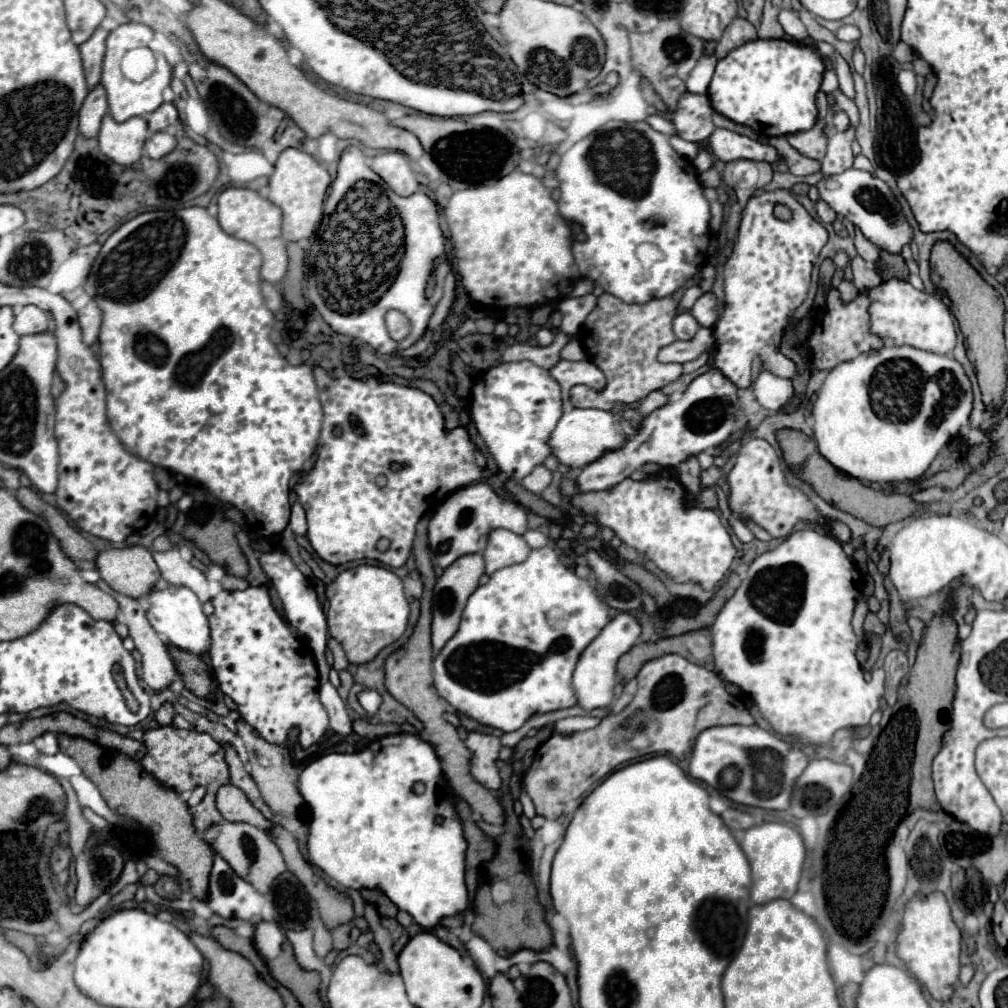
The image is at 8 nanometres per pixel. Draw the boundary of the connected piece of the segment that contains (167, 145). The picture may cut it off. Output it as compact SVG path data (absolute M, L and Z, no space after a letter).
M155 132L147 142L145 142L145 154L151 158L161 158L169 154L175 148L175 136L169 132Z

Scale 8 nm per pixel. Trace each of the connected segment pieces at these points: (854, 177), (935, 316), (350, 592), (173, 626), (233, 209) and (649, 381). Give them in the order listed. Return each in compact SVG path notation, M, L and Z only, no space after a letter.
M849 168L843 174L821 178L817 188L819 188L819 196L839 216L851 220L853 226L857 226L865 234L865 238L873 242L879 250L885 250L889 254L901 254L903 246L913 242L913 226L907 222L905 214L901 212L899 198L879 176L867 170Z
M891 278L877 288L869 290L871 306L871 332L883 338L891 338L895 344L909 344L935 354L949 354L955 348L955 324L947 306L931 294L915 290L909 282Z
M357 566L341 572L327 588L327 628L343 646L351 664L371 662L385 646L397 642L409 620L409 604L403 594L403 582L387 568Z
M159 584L151 594L149 602L153 604L151 610L147 610L147 618L151 626L175 648L191 652L195 656L203 656L211 646L209 636L209 620L203 612L203 604L189 588L177 588L171 584Z
M227 188L227 190L223 190L219 194L217 206L219 206L217 218L219 218L221 228L227 234L253 244L261 252L261 256L263 256L261 278L271 282L271 284L281 282L281 278L287 272L287 250L285 250L287 242L281 236L281 208L277 208L271 200L263 198L259 192L249 190L249 188Z
M601 294L597 298L597 306L595 310L587 316L585 324L579 330L579 340L583 350L587 352L587 358L605 374L607 384L603 390L593 390L589 386L575 386L571 388L571 402L577 408L599 408L599 410L611 410L615 404L633 404L639 402L643 398L647 398L651 392L679 380L679 376L683 374L681 364L661 364L657 360L657 354L663 346L669 346L671 342L675 342L675 334L673 334L673 318L677 314L677 300L667 296L667 298L659 298L659 300L651 300L647 304L625 304L623 300L611 296L611 294Z

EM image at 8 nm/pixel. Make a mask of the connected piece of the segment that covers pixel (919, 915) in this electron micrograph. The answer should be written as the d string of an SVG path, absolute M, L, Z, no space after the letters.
M915 896L905 908L903 928L897 936L897 956L937 1000L947 1000L953 994L951 984L955 984L959 976L959 950L961 932L951 920L949 902L945 896Z

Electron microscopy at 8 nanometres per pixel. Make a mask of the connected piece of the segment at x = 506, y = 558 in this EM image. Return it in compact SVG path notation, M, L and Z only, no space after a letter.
M493 530L489 536L489 544L483 552L485 574L491 576L499 568L519 564L529 556L529 552L531 552L531 548L521 536L509 532L509 530Z

